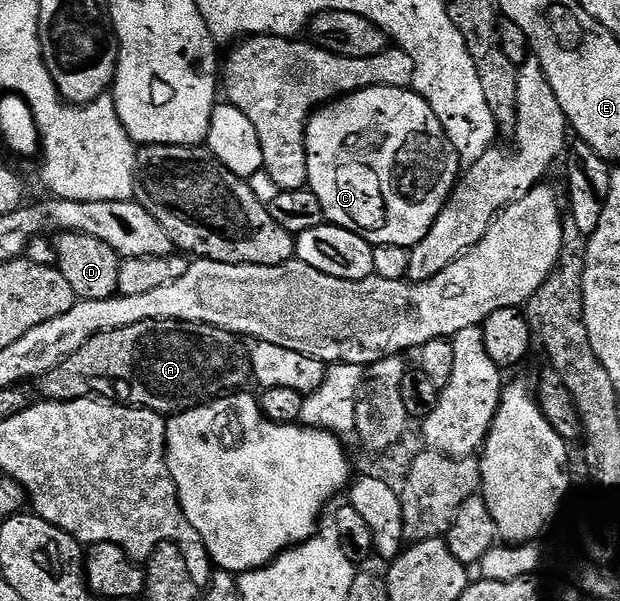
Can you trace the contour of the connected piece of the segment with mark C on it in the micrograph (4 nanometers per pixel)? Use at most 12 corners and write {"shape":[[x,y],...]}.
{"shape":[[415,89],[313,111],[325,220],[413,248],[462,164]]}

